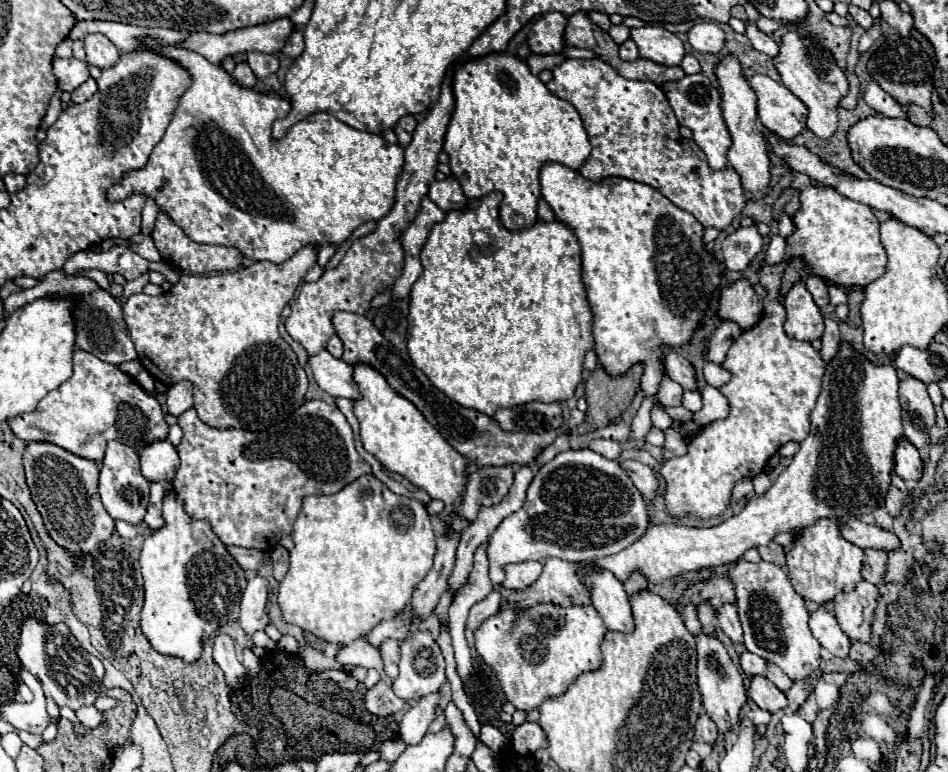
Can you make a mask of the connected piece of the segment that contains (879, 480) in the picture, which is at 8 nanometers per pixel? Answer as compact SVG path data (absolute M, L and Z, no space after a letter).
M847 341L839 343L837 355L827 363L823 375L823 387L815 409L811 411L811 431L801 449L793 455L791 465L777 477L771 489L751 499L739 515L733 515L725 523L709 529L679 527L679 525L653 525L645 531L641 539L623 549L621 553L597 559L599 569L609 569L619 581L625 581L633 569L639 569L653 583L661 583L679 573L697 571L703 567L717 567L743 557L751 547L767 545L777 533L809 527L823 517L859 517L871 513L875 507L883 505L885 493L889 489L893 471L893 449L897 439L903 437L901 427L901 405L899 405L899 377L893 365L875 365L867 361L859 351L855 351Z

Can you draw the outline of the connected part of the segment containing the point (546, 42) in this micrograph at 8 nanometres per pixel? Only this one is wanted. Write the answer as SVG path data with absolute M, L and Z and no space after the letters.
M563 13L543 15L529 31L529 47L533 53L559 53L565 49L565 25Z

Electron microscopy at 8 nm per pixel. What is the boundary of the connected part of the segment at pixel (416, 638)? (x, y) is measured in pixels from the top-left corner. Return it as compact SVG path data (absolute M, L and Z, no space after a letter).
M417 629L401 641L399 649L401 649L399 677L393 681L393 691L409 703L419 701L423 695L439 691L439 687L445 683L445 659L431 633Z

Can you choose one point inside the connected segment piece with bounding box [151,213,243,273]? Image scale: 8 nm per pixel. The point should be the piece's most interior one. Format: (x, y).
(175, 248)

